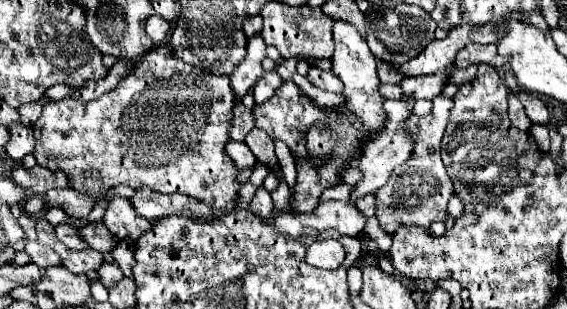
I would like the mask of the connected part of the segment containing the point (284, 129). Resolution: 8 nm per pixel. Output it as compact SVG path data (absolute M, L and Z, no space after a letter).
M292 81L282 83L282 87L276 91L276 95L272 99L268 99L262 105L254 107L254 117L256 117L256 127L266 131L272 139L282 139L290 151L294 153L294 157L308 157L306 147L304 147L304 133L316 123L326 119L330 111L328 109L320 109L316 107L310 97L306 97Z

